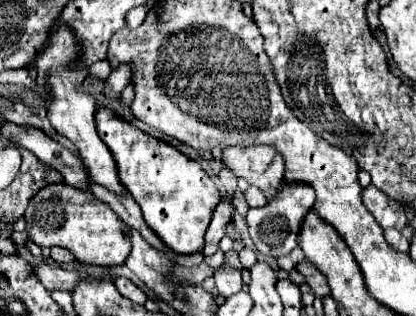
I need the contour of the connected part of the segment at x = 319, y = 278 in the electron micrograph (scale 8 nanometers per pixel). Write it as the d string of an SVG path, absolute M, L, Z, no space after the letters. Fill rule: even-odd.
M301 261L299 265L297 265L297 271L299 273L303 273L305 275L305 279L307 279L307 285L315 291L315 295L317 297L323 297L323 295L327 295L329 293L329 285L327 285L327 277L311 263L311 261Z

